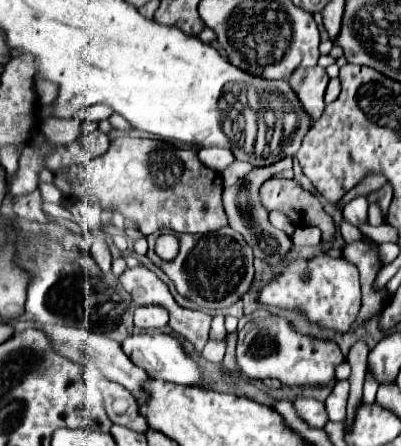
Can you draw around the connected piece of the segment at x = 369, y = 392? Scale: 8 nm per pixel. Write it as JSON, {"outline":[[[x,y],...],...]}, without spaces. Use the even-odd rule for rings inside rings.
{"outline":[[[367,370],[367,374],[365,374],[365,388],[363,388],[363,400],[365,402],[375,402],[377,388],[379,388],[379,384],[375,382],[373,374],[369,374],[369,370]]]}

